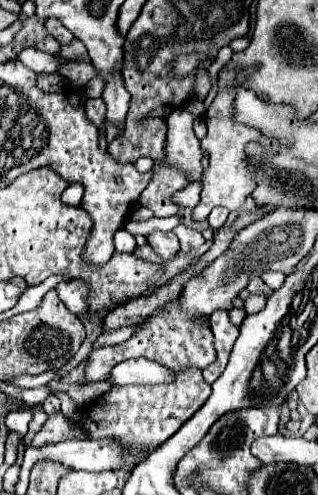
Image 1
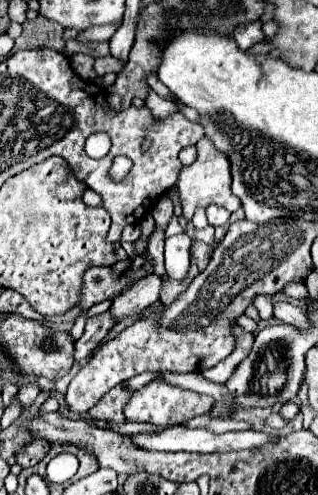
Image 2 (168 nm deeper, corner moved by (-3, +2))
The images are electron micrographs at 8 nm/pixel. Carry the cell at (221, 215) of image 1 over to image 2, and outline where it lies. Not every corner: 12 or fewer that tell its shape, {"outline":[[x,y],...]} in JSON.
{"outline":[[219,205],[207,207],[207,219],[213,227],[225,225],[231,217]]}

